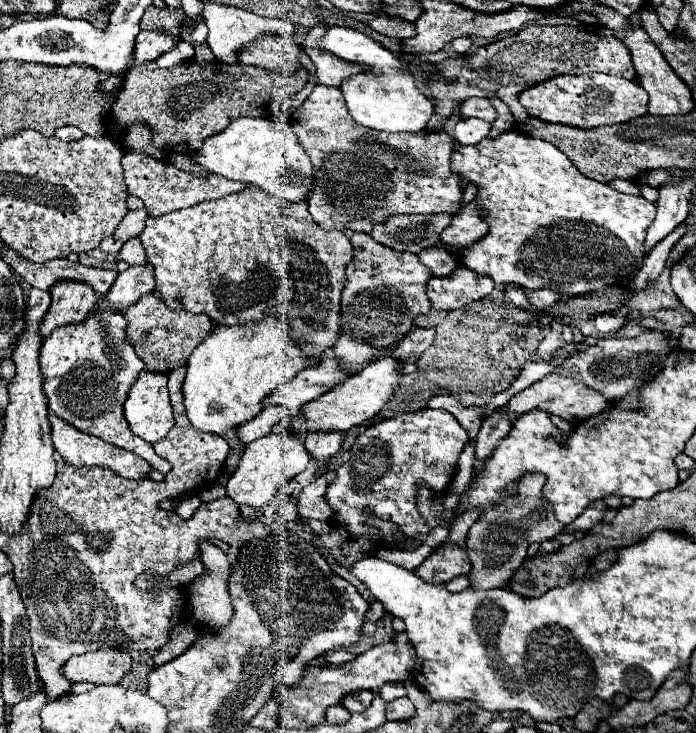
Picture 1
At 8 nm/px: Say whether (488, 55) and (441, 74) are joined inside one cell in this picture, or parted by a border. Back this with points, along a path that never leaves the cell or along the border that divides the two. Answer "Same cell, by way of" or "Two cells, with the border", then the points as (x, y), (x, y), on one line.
Same cell, by way of (465, 64)

